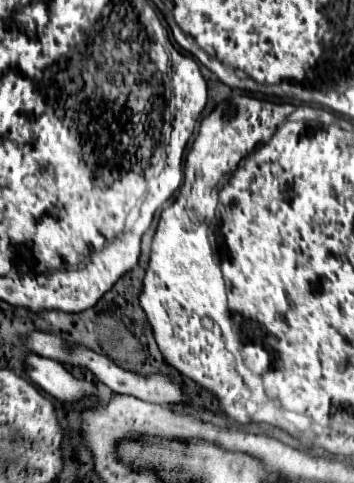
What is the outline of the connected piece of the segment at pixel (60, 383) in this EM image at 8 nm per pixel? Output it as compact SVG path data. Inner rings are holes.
M36 353L26 355L26 375L48 395L62 401L78 401L82 397L94 397L96 385L72 377L62 363L40 357Z

